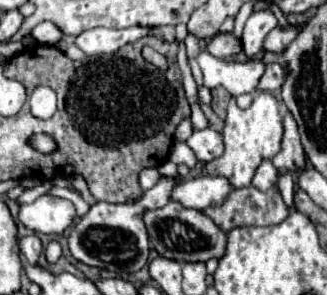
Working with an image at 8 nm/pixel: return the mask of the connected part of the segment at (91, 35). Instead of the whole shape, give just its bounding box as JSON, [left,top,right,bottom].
[75,26,149,56]

